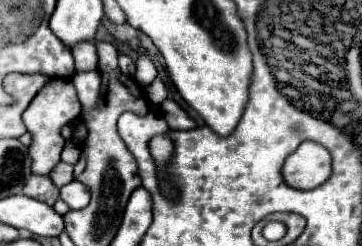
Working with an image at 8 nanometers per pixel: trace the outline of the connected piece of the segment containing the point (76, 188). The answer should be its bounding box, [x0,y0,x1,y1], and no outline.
[61,180,91,210]

